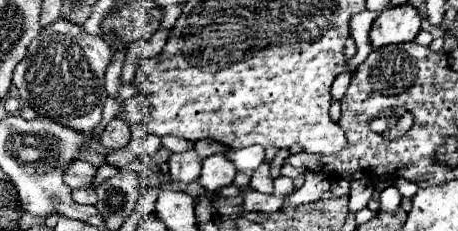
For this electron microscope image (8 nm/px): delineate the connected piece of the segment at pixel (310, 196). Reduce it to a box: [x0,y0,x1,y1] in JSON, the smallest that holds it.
[283,173,331,205]

